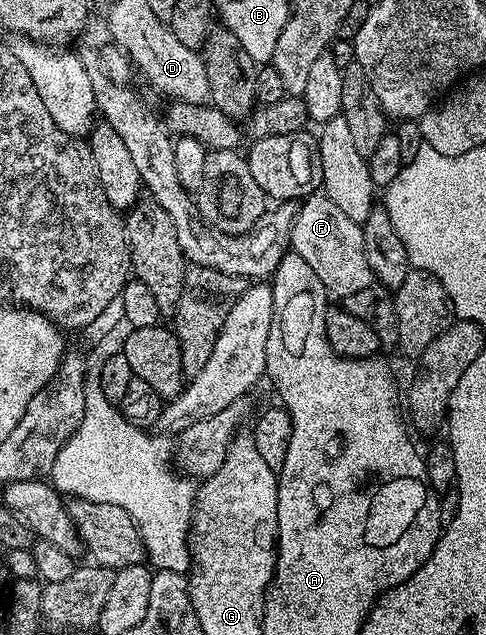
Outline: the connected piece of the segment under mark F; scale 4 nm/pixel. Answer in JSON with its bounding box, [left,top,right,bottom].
[290,192,374,300]

